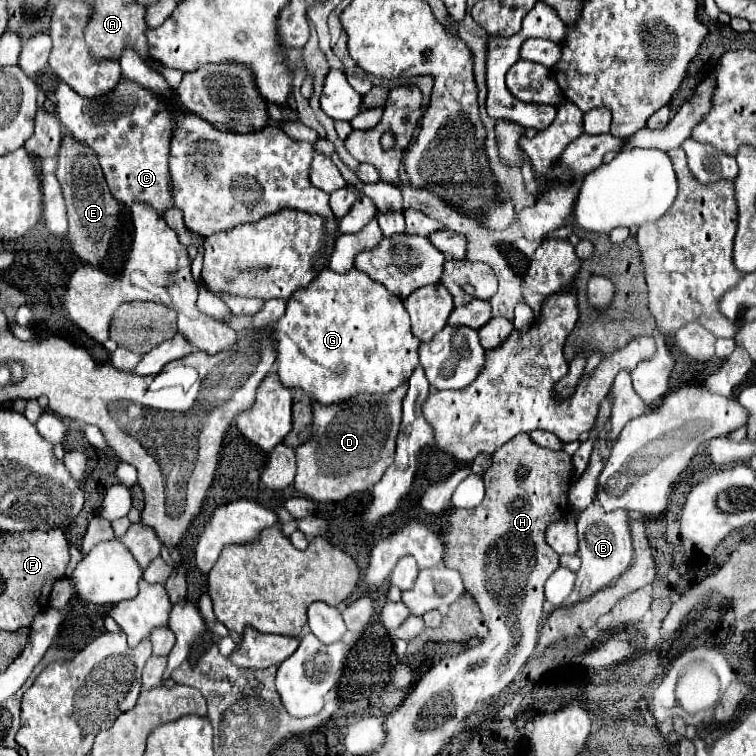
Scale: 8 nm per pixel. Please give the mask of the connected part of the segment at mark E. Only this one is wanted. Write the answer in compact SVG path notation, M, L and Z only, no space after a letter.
M64 137L58 153L56 177L62 185L68 207L68 241L80 259L84 259L92 267L100 267L102 259L108 255L114 235L122 231L122 211L118 201L108 191L108 185L102 177L102 169L98 165L98 157L94 157L90 149L86 149L86 145L74 145L70 137Z

